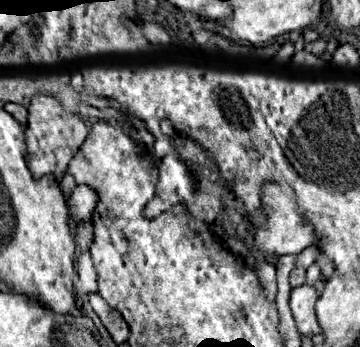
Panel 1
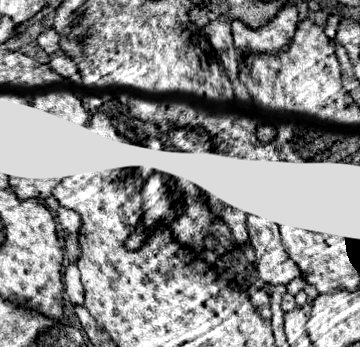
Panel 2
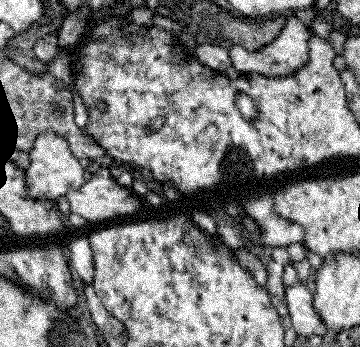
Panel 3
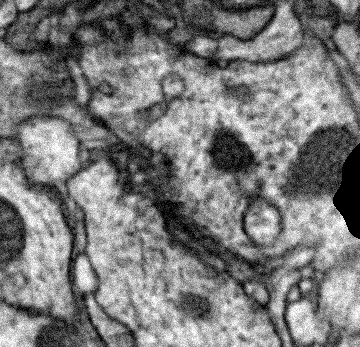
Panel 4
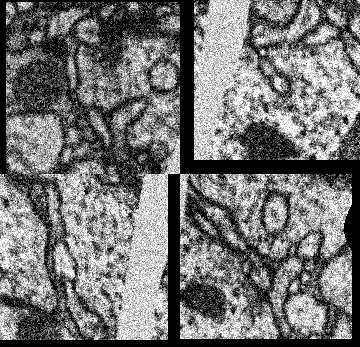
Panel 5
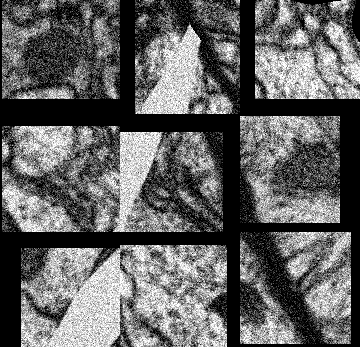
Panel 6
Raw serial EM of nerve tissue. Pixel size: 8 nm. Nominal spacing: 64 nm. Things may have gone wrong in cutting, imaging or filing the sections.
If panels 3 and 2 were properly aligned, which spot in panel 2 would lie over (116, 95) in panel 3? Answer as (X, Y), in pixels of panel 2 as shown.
(122, 77)

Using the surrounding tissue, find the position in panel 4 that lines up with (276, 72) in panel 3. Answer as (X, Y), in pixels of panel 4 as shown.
(266, 57)

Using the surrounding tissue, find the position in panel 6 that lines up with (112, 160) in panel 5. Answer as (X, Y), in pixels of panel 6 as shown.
(153, 182)

